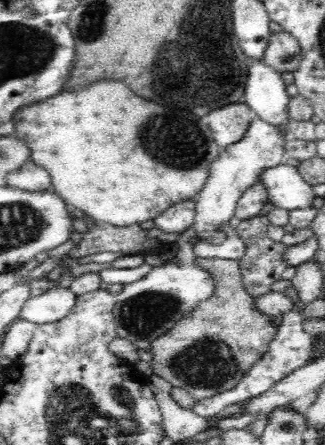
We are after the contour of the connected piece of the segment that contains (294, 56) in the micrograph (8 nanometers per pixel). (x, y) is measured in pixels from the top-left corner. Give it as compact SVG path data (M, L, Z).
M285 31L273 33L267 43L264 63L277 72L295 72L301 60L301 45Z

